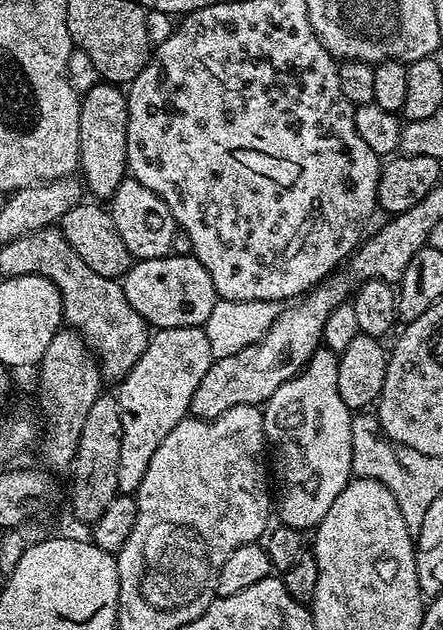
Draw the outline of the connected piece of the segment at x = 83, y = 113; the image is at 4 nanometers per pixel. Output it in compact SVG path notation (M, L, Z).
M99 81L80 98L80 140L78 165L84 186L95 199L113 198L116 188L127 177L128 104L126 90L113 82Z

